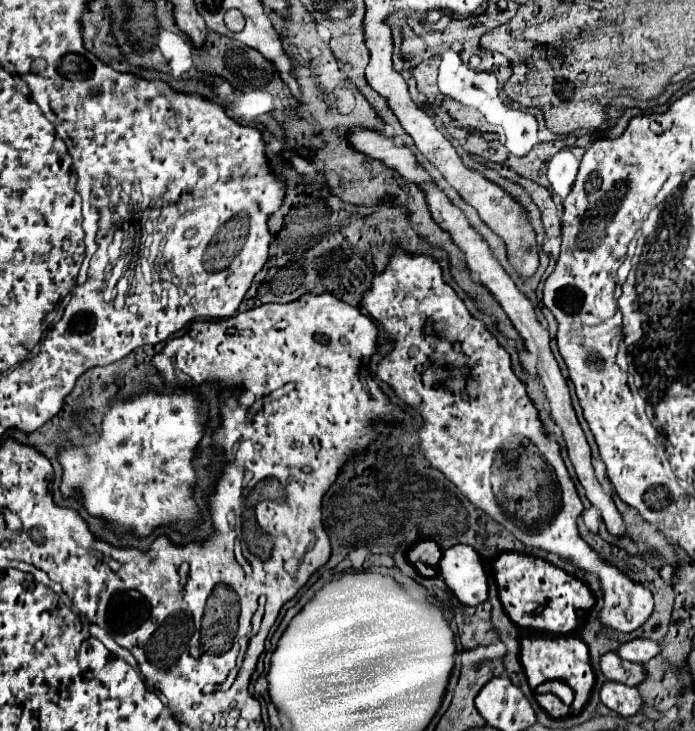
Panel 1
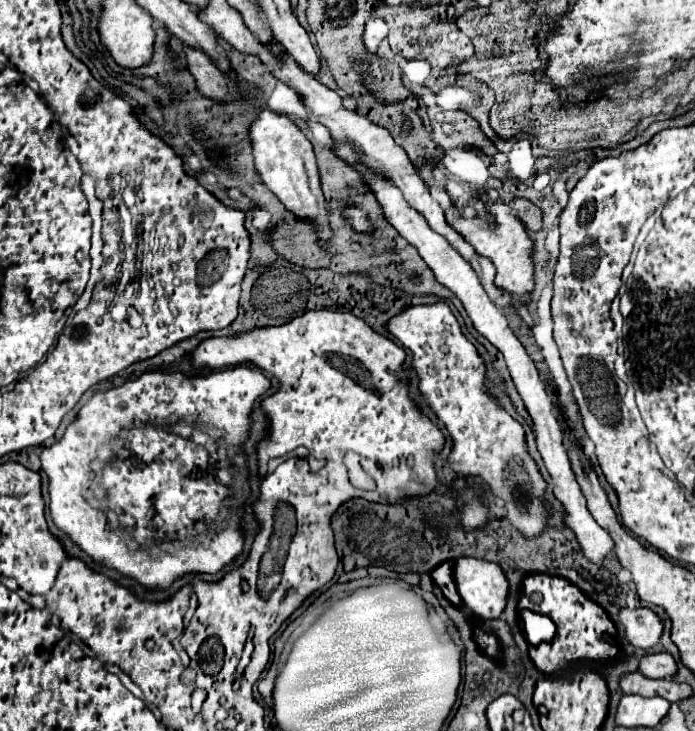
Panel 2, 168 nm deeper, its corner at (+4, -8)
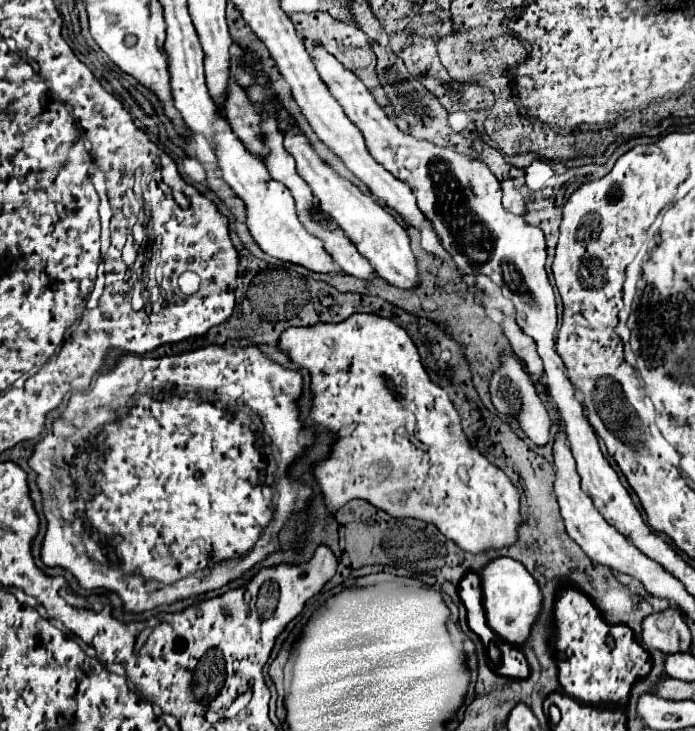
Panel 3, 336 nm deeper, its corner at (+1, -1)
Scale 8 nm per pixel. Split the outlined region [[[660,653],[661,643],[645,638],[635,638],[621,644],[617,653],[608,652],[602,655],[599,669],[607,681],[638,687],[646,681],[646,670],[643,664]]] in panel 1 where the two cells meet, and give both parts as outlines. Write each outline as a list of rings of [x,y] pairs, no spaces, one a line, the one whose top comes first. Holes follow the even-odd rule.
[[[635,638],[621,644],[617,653],[623,660],[645,664],[661,653],[661,643],[645,638]]]
[[[608,652],[601,656],[599,669],[607,681],[621,682],[638,687],[646,681],[646,670],[642,664],[623,660],[618,653]]]

